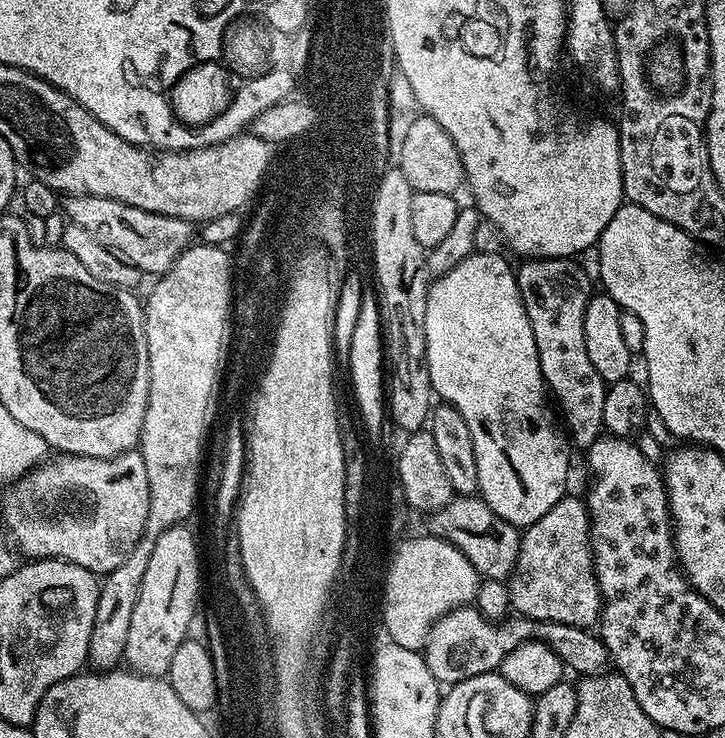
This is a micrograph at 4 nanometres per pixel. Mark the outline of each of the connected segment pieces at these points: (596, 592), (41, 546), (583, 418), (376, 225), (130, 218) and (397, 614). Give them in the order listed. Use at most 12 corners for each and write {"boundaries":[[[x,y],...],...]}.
{"boundaries":[[[566,494],[523,529],[506,583],[529,620],[600,618],[590,518]],[[139,451],[57,455],[11,485],[36,560],[124,564],[150,510]],[[575,259],[515,269],[544,383],[571,443],[602,434],[604,380],[582,334],[594,288]],[[399,167],[375,181],[372,264],[386,408],[431,417],[426,249]],[[68,194],[71,223],[159,278],[194,240],[193,221],[114,198]],[[440,536],[389,566],[387,629],[420,652],[482,577]]]}

